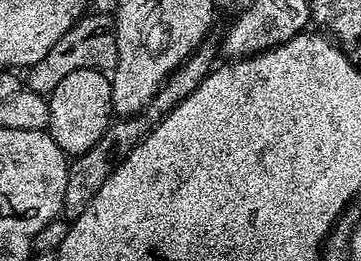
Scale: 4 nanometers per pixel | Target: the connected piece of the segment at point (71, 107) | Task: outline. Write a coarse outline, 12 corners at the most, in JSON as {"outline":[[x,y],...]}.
{"outline":[[73,71],[49,95],[51,138],[89,151],[113,121],[111,79]]}

